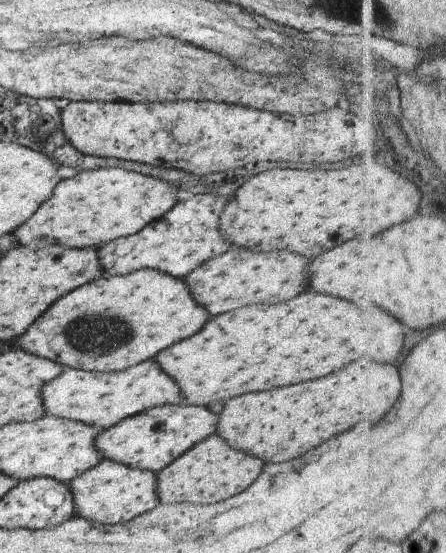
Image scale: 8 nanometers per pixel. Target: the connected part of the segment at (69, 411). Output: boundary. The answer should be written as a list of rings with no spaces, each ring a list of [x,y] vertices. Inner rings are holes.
[[[155,359],[110,373],[64,368],[56,379],[40,389],[40,399],[46,416],[61,417],[100,429],[108,429],[120,420],[148,408],[187,404],[174,379],[162,371]]]

